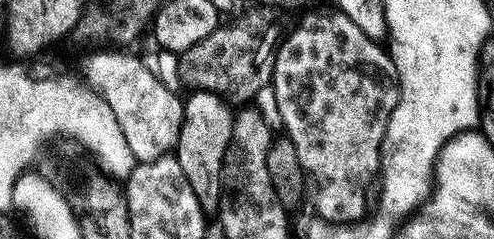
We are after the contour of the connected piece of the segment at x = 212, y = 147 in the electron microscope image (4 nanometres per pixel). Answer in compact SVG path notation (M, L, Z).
M191 92L182 106L182 126L176 156L184 179L196 191L196 199L207 215L217 214L222 203L222 160L232 139L235 110L214 93Z

